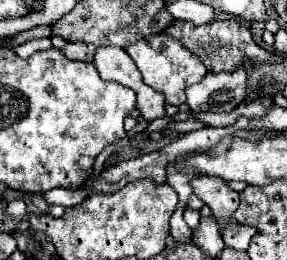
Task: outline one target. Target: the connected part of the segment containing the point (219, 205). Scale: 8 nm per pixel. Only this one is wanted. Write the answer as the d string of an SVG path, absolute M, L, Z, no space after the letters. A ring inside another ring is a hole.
M199 175L191 181L193 193L211 207L213 215L221 225L231 219L231 213L239 207L239 193L235 193L223 179Z

